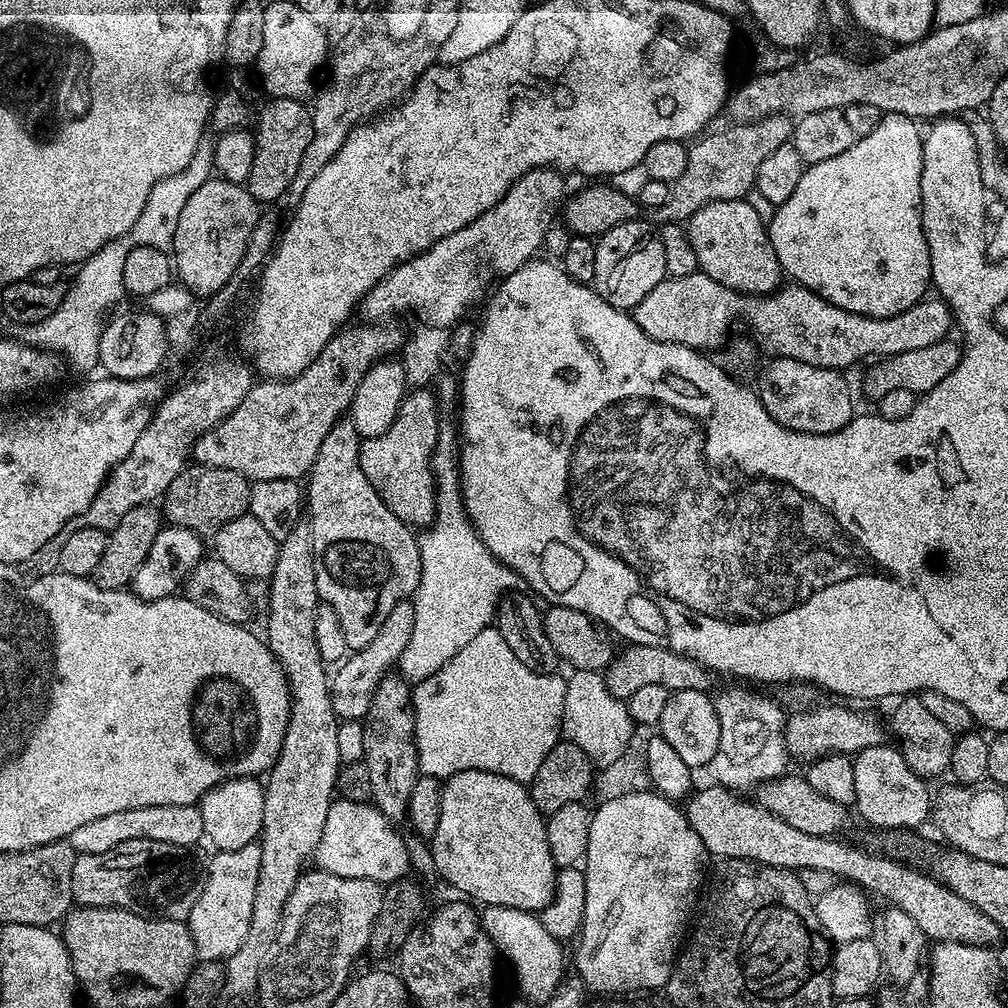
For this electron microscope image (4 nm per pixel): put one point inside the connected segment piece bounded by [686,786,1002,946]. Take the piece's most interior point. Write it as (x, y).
(732, 828)

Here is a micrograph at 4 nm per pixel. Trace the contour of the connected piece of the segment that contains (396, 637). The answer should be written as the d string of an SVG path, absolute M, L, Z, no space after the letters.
M401 602L396 604L386 614L386 622L378 630L374 642L370 642L362 651L356 650L351 653L333 671L330 676L330 691L332 694L332 709L341 721L358 720L363 721L371 706L371 698L376 692L376 687L382 682L384 676L389 675L388 668L397 663L410 642L410 634L414 626L414 610L411 603Z

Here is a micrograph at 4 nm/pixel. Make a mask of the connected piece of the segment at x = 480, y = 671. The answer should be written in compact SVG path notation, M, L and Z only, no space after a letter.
M494 626L482 630L446 666L411 689L419 775L447 778L466 770L486 770L531 785L546 754L562 740L560 728L567 682L563 675L552 675L556 674L541 674L523 664Z

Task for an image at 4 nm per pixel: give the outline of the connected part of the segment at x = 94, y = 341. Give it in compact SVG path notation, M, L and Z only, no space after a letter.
M201 142L194 158L190 158L183 172L158 181L154 190L150 190L150 198L146 198L146 206L138 222L134 222L132 229L122 238L111 240L109 244L102 246L102 250L95 252L89 260L85 260L75 269L76 277L73 278L72 286L70 284L58 308L48 318L38 321L37 324L27 325L23 329L24 343L31 344L34 348L43 348L46 352L55 352L67 363L69 360L80 372L88 372L92 367L95 369L99 365L100 339L104 333L106 317L113 311L111 308L126 296L124 291L126 254L130 254L130 250L139 244L171 249L174 230L178 230L178 218L181 217L186 202L194 194L194 190L198 190L198 186L213 179L212 150L211 143Z

